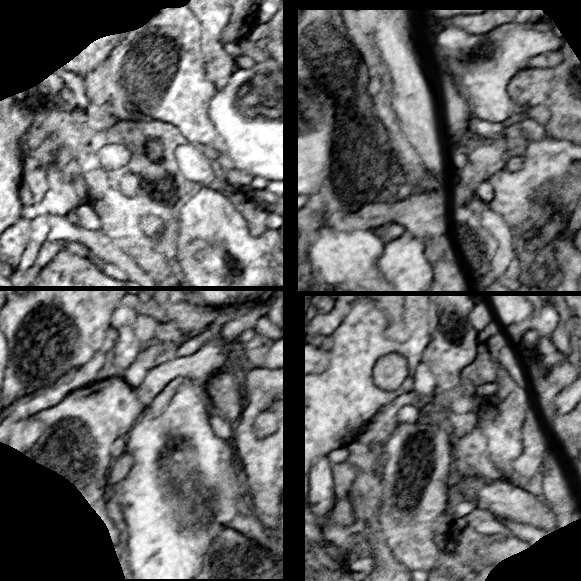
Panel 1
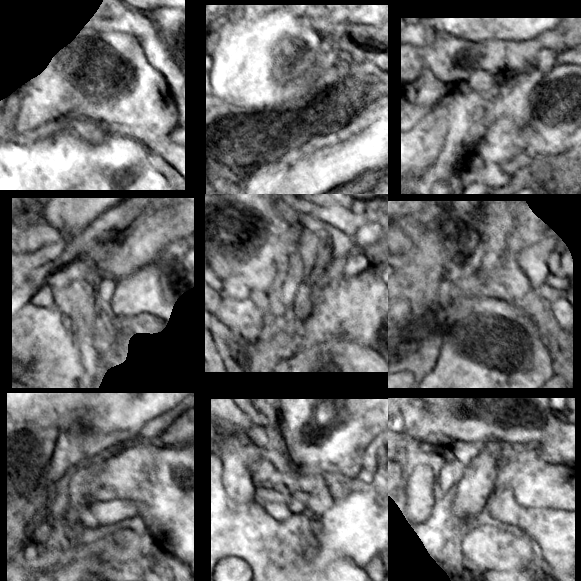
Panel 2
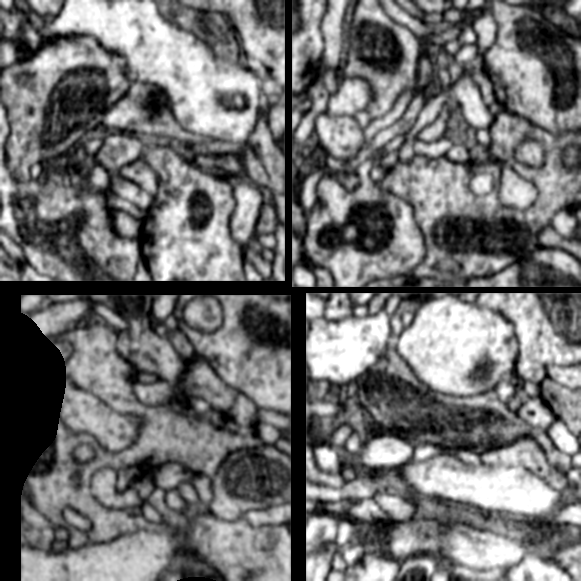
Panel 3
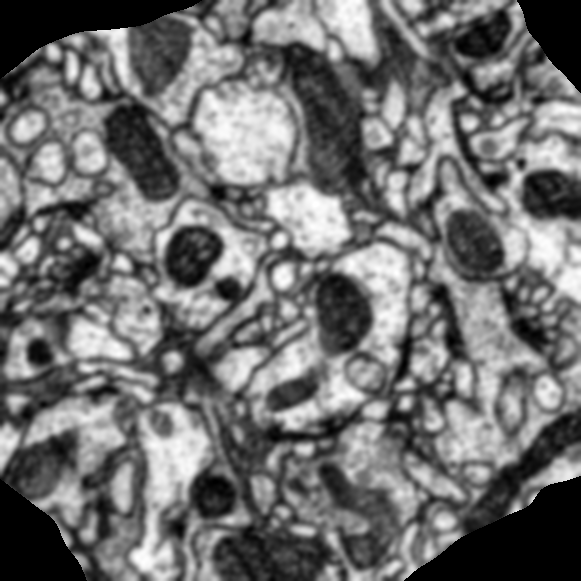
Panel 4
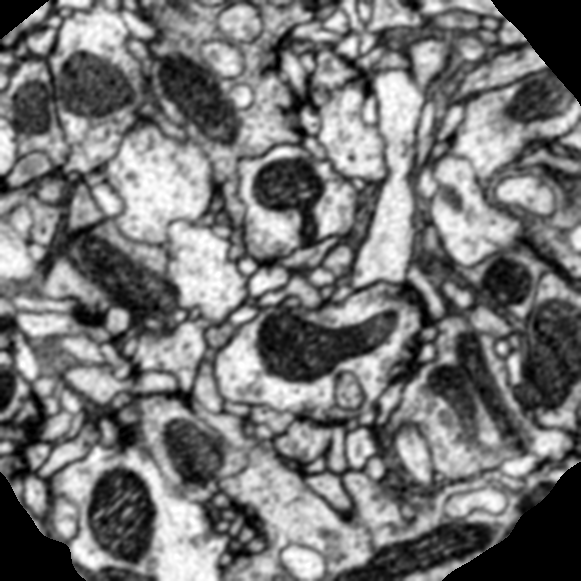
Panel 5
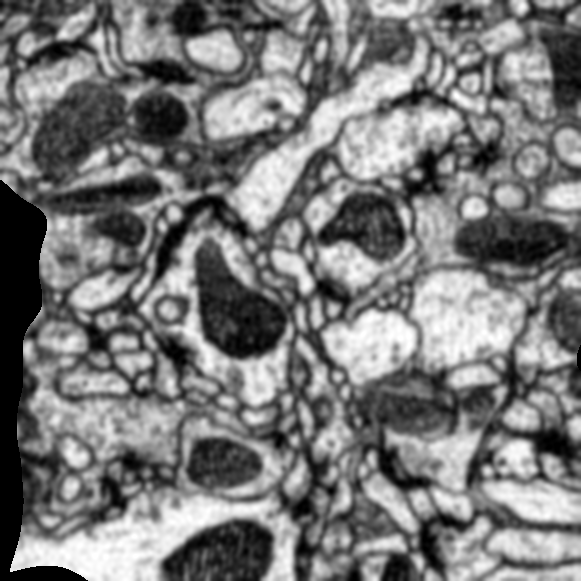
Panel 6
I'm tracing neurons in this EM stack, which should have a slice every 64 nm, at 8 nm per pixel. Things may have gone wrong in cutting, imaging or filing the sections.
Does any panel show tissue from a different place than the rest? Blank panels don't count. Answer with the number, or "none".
none

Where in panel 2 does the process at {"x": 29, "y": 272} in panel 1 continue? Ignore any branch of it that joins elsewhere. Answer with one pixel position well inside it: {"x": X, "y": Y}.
{"x": 284, "y": 209}

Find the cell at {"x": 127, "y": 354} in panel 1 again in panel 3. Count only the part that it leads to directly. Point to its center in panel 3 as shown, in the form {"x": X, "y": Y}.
{"x": 343, "y": 138}

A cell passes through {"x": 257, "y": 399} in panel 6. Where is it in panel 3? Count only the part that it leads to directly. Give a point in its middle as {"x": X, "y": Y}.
{"x": 187, "y": 236}

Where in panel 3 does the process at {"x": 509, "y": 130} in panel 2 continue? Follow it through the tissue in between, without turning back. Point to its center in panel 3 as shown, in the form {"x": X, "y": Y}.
{"x": 168, "y": 476}

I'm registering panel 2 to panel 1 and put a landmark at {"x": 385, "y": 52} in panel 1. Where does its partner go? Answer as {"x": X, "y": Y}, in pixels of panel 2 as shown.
{"x": 352, "y": 146}

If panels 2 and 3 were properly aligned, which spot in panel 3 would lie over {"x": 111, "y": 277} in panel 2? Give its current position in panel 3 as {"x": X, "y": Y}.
{"x": 359, "y": 551}

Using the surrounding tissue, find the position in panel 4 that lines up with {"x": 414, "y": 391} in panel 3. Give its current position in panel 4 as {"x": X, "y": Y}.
{"x": 314, "y": 146}

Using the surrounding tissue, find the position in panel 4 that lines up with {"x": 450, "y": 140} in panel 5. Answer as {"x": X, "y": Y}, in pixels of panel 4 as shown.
{"x": 98, "y": 397}

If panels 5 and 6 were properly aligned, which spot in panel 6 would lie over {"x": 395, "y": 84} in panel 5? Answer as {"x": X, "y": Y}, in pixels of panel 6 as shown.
{"x": 385, "y": 79}

